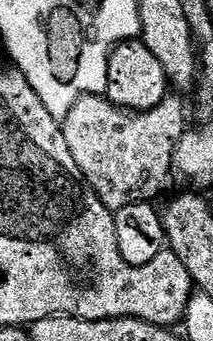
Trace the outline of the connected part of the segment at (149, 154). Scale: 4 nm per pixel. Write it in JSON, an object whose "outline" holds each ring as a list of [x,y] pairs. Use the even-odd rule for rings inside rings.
{"outline":[[[167,94],[156,106],[147,112],[128,112],[111,104],[105,95],[81,96],[72,106],[65,120],[61,121],[64,142],[68,142],[68,150],[72,158],[76,158],[76,166],[84,174],[84,178],[96,190],[100,202],[112,210],[153,201],[154,195],[162,188],[166,175],[172,172],[174,151],[180,138],[188,130],[186,124],[186,108],[178,94]]]}

